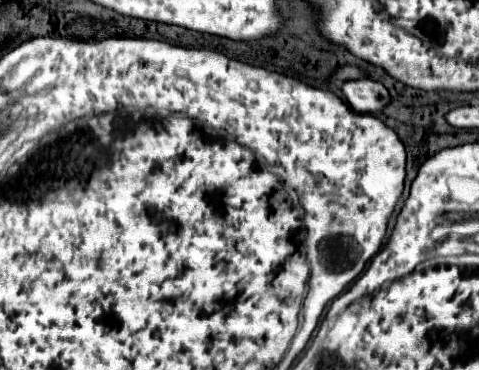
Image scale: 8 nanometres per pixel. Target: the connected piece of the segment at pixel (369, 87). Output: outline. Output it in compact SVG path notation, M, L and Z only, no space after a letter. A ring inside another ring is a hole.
M354 79L346 81L342 87L348 105L358 113L376 113L390 103L388 89L374 79Z

